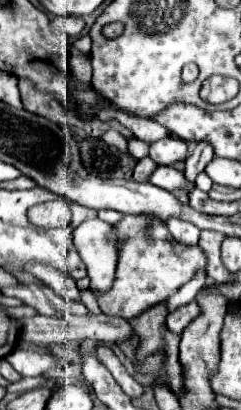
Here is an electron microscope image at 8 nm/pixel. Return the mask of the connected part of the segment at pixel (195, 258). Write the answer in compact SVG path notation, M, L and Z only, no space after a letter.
M125 215L117 225L119 235L119 263L117 277L107 295L99 299L103 313L125 319L137 317L141 311L169 299L181 285L185 285L207 259L199 247L181 247L171 239L169 229L159 219L147 215Z

